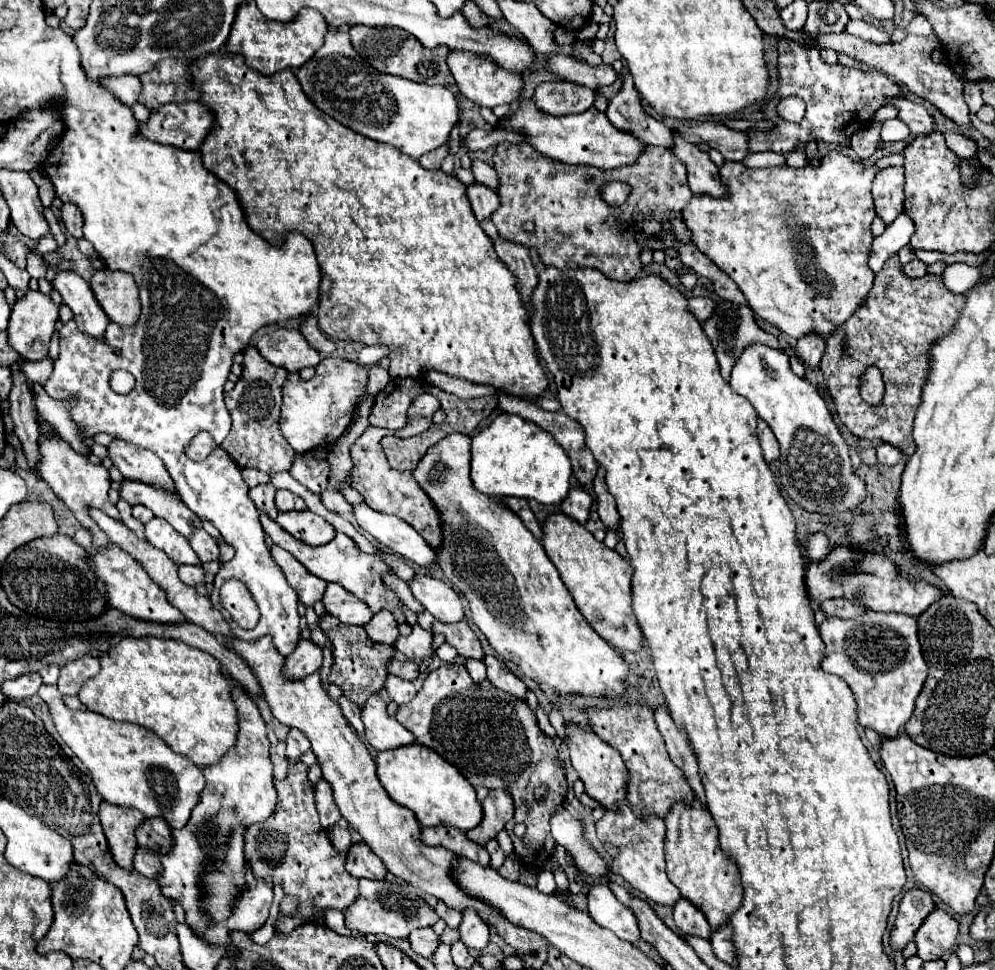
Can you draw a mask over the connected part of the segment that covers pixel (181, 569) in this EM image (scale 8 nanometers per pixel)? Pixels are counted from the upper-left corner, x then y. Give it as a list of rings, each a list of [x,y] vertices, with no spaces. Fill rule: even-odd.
[[[178,565],[178,577],[186,585],[198,585],[204,583],[204,569],[200,565]]]

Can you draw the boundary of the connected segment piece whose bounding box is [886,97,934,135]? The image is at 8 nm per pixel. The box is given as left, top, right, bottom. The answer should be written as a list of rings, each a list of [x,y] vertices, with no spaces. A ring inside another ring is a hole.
[[[890,97],[890,101],[886,101],[886,105],[892,105],[898,109],[898,119],[908,125],[910,133],[924,135],[924,133],[932,131],[934,119],[932,119],[932,115],[928,115],[928,111],[920,103],[906,99],[906,97]]]

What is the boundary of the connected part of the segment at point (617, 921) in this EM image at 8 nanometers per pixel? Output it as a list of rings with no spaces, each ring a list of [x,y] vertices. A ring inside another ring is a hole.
[[[594,885],[590,891],[588,891],[588,915],[604,929],[610,929],[612,933],[616,933],[620,939],[624,941],[630,941],[630,943],[636,943],[640,939],[640,933],[638,933],[638,925],[634,921],[634,915],[630,913],[628,907],[624,907],[616,895],[606,887],[606,885]]]

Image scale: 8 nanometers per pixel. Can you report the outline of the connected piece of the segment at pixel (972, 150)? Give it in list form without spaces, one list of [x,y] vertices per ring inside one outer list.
[[[946,133],[946,143],[948,147],[958,155],[958,157],[972,157],[976,155],[976,143],[974,139],[958,133]]]

